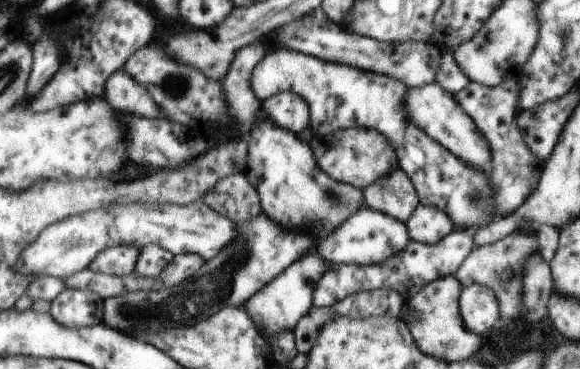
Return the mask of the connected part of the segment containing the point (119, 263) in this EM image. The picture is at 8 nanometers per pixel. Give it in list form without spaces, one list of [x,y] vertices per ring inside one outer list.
[[[121,244],[121,247],[113,246],[98,253],[90,268],[109,275],[129,276],[133,274],[133,269],[137,269],[139,256],[139,249],[135,249],[135,246],[125,247]]]

